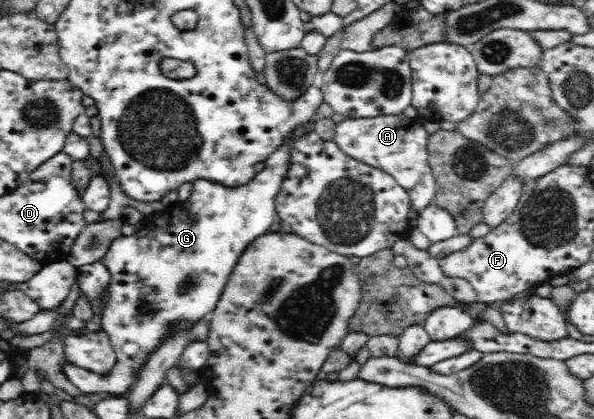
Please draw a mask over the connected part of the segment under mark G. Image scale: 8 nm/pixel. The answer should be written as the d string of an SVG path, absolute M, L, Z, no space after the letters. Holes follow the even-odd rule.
M313 121L293 129L286 136L283 144L264 160L265 167L247 184L230 187L205 179L193 181L193 190L187 200L178 202L178 205L174 203L153 216L146 216L141 229L132 235L122 234L111 242L107 254L100 260L111 275L107 287L109 300L102 312L101 329L109 336L117 361L109 374L95 374L65 362L64 374L80 392L85 394L105 392L122 396L133 388L136 375L148 357L172 336L174 325L182 323L195 325L202 319L208 319L211 312L216 310L216 305L239 257L258 236L271 232L271 224L278 220L275 202L281 182L284 181L290 165L291 144L311 130L314 130ZM192 281L189 290L183 293L181 286Z

